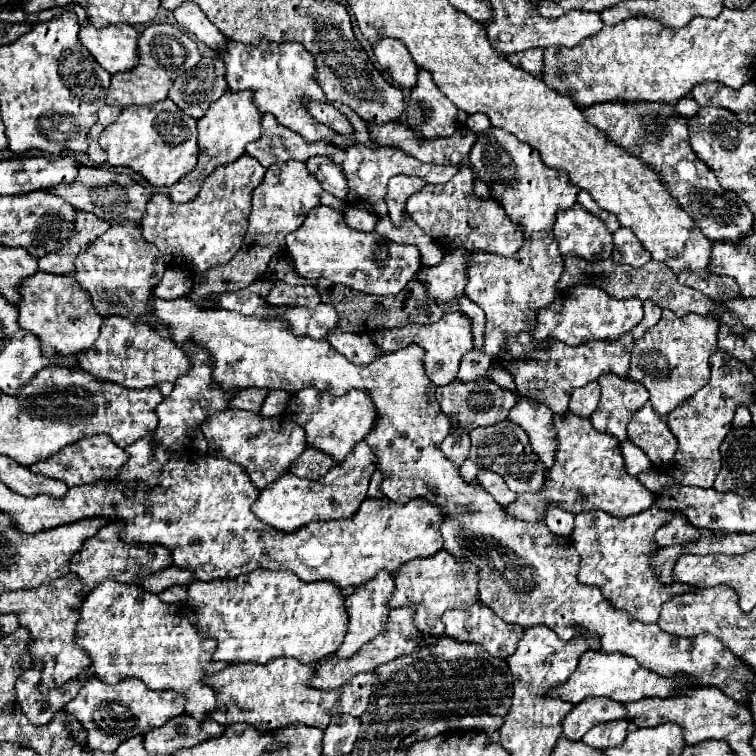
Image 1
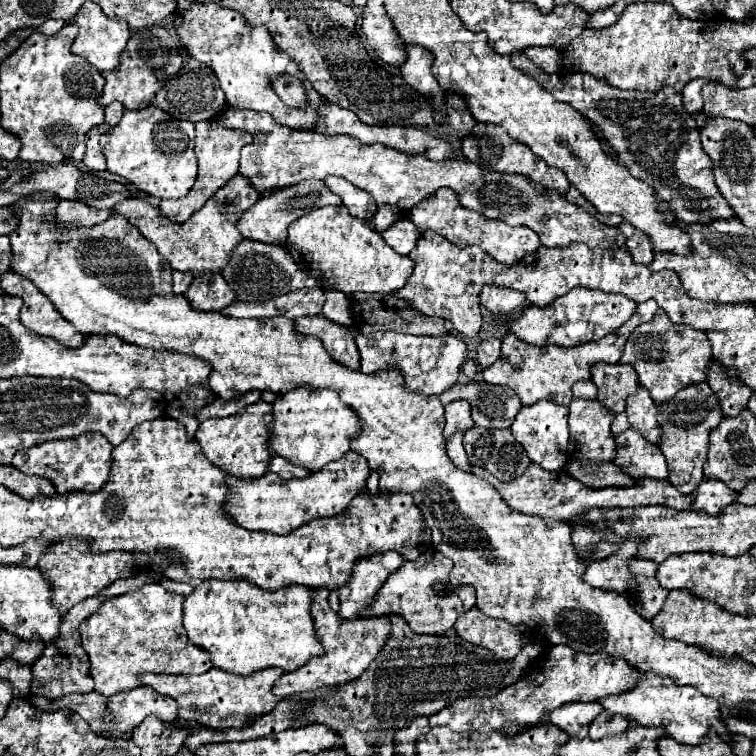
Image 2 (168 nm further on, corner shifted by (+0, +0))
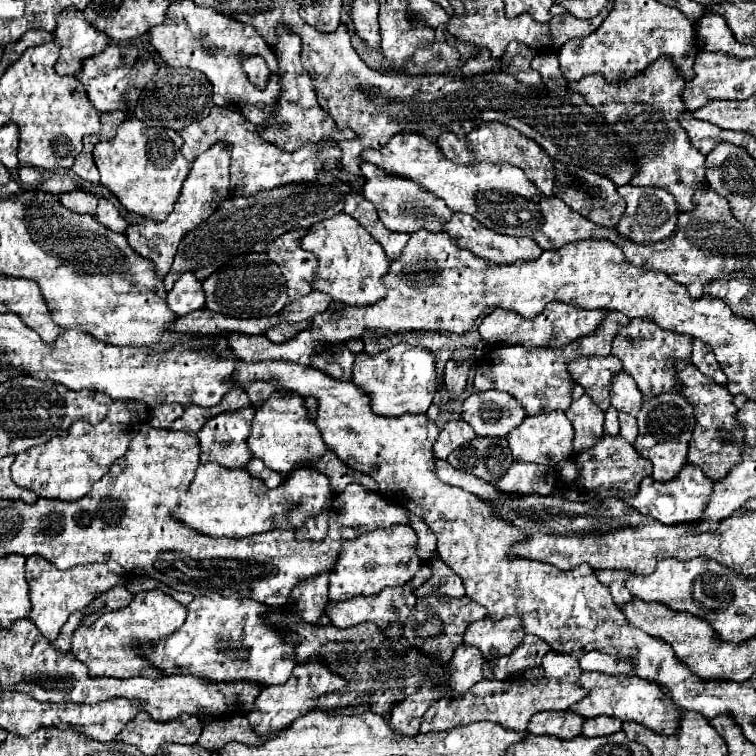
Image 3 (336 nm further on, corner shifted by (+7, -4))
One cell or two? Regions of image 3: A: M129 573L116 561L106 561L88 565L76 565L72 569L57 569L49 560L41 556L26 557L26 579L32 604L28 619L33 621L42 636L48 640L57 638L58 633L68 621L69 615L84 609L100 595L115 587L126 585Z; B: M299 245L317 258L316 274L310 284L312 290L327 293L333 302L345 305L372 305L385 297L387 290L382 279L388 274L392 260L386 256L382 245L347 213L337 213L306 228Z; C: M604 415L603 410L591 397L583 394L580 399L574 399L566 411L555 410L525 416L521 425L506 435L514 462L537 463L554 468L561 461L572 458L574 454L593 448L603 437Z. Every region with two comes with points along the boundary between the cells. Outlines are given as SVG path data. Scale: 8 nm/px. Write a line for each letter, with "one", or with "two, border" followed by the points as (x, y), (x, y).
A: one
B: one
C: two, border (565, 411), (566, 418), (571, 423), (573, 429), (571, 439), (573, 454)

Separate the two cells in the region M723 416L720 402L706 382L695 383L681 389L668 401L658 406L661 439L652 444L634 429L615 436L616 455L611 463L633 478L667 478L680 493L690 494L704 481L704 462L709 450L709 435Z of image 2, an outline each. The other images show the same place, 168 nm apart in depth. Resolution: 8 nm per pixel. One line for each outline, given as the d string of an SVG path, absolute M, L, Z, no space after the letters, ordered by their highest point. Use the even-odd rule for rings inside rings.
M706 382L681 389L658 406L661 439L657 442L667 464L667 480L683 494L692 493L704 481L704 462L709 450L709 435L723 416L720 402Z
M634 429L615 436L616 455L611 463L633 478L667 478L667 464L658 444L652 444Z

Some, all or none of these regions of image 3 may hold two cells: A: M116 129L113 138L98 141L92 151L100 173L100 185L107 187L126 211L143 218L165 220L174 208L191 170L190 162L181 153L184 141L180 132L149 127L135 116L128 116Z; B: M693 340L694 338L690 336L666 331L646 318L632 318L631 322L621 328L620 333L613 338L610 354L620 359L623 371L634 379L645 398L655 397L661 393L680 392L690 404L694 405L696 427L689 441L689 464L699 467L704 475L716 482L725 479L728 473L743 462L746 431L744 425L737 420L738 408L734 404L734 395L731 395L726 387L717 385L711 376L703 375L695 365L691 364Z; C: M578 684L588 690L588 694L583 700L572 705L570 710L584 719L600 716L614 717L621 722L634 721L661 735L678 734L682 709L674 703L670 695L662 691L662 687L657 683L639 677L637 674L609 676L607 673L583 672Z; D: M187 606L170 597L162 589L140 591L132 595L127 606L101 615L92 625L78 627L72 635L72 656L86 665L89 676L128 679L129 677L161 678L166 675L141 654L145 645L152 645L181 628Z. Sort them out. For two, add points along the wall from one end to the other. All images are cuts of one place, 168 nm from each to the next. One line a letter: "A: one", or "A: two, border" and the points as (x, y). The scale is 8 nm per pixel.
A: one
B: two, border (690, 362), (678, 360), (675, 363), (676, 378), (681, 386), (680, 392)
C: one
D: one

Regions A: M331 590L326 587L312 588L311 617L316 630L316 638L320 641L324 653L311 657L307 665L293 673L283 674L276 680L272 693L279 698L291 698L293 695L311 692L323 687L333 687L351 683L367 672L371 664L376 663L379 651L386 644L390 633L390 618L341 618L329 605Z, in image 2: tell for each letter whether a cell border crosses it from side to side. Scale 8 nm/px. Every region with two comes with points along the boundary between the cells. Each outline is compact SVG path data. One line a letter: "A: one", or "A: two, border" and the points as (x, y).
A: one

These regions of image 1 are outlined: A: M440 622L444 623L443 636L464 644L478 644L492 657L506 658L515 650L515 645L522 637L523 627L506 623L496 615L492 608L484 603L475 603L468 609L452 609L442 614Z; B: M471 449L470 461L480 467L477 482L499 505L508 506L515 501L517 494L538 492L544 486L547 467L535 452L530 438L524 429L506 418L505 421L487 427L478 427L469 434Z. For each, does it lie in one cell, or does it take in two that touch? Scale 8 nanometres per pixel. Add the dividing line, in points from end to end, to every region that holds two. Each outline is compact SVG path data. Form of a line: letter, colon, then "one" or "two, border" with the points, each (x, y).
A: one
B: two, border (480, 468), (488, 468), (497, 472), (506, 485), (516, 494)

